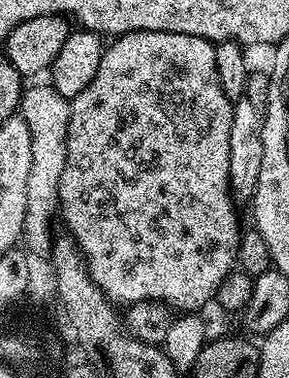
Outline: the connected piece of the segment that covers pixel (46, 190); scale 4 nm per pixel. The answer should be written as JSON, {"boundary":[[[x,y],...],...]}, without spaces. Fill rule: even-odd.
{"boundary":[[[52,85],[24,88],[19,113],[31,129],[31,177],[27,177],[27,209],[23,239],[37,251],[48,252],[51,247],[49,221],[59,207],[57,190],[59,177],[67,161],[70,100],[64,99]]]}

